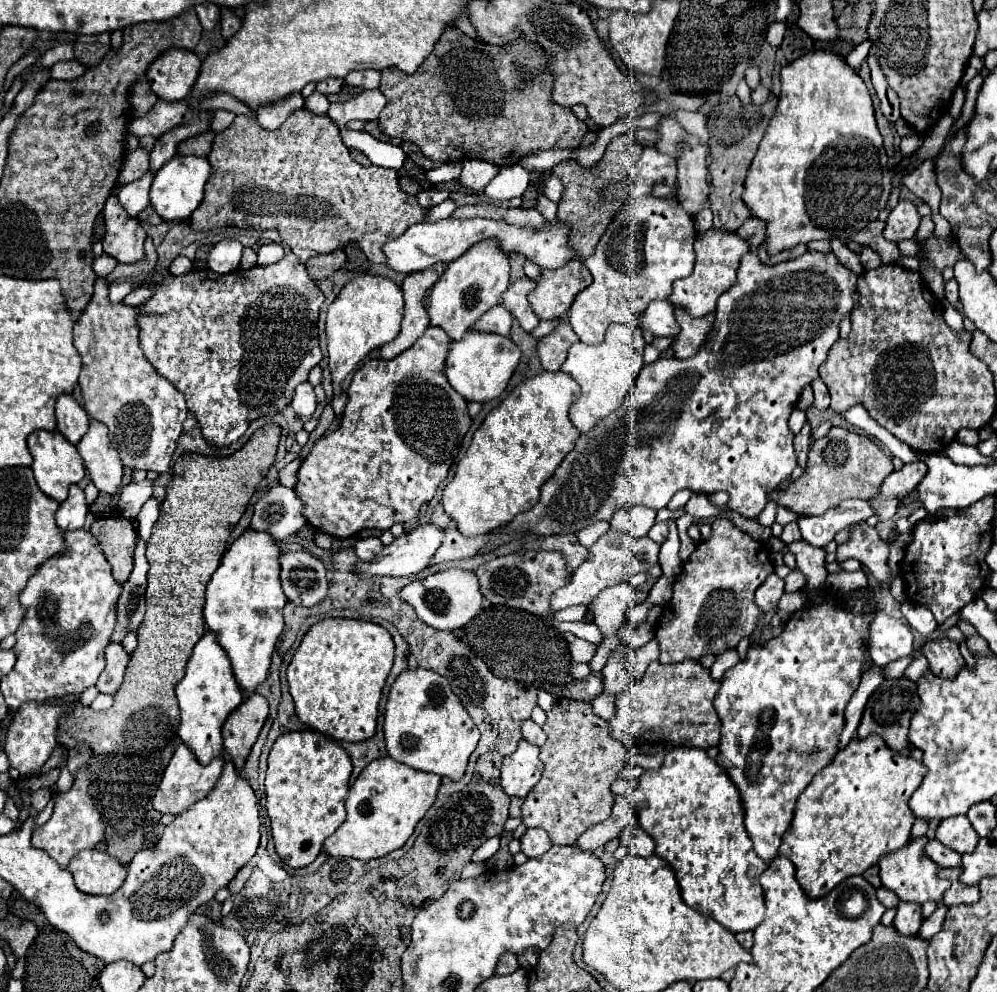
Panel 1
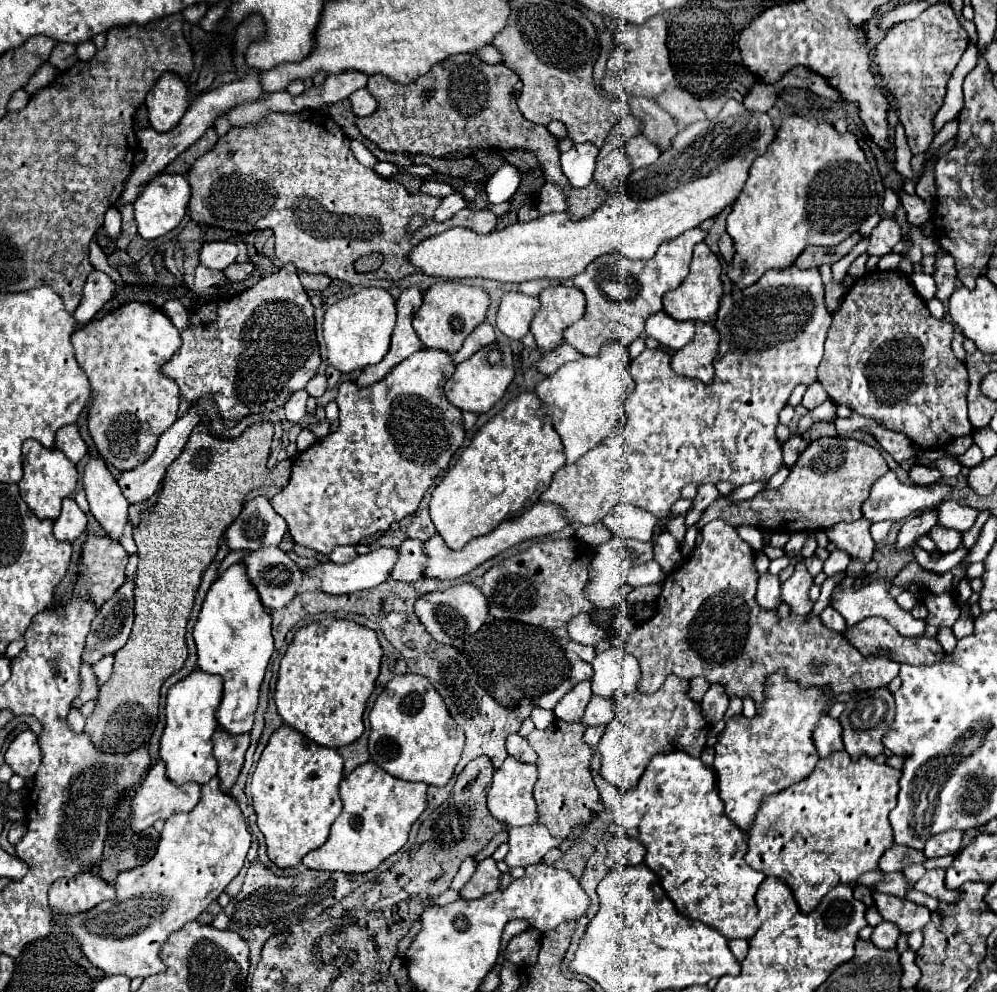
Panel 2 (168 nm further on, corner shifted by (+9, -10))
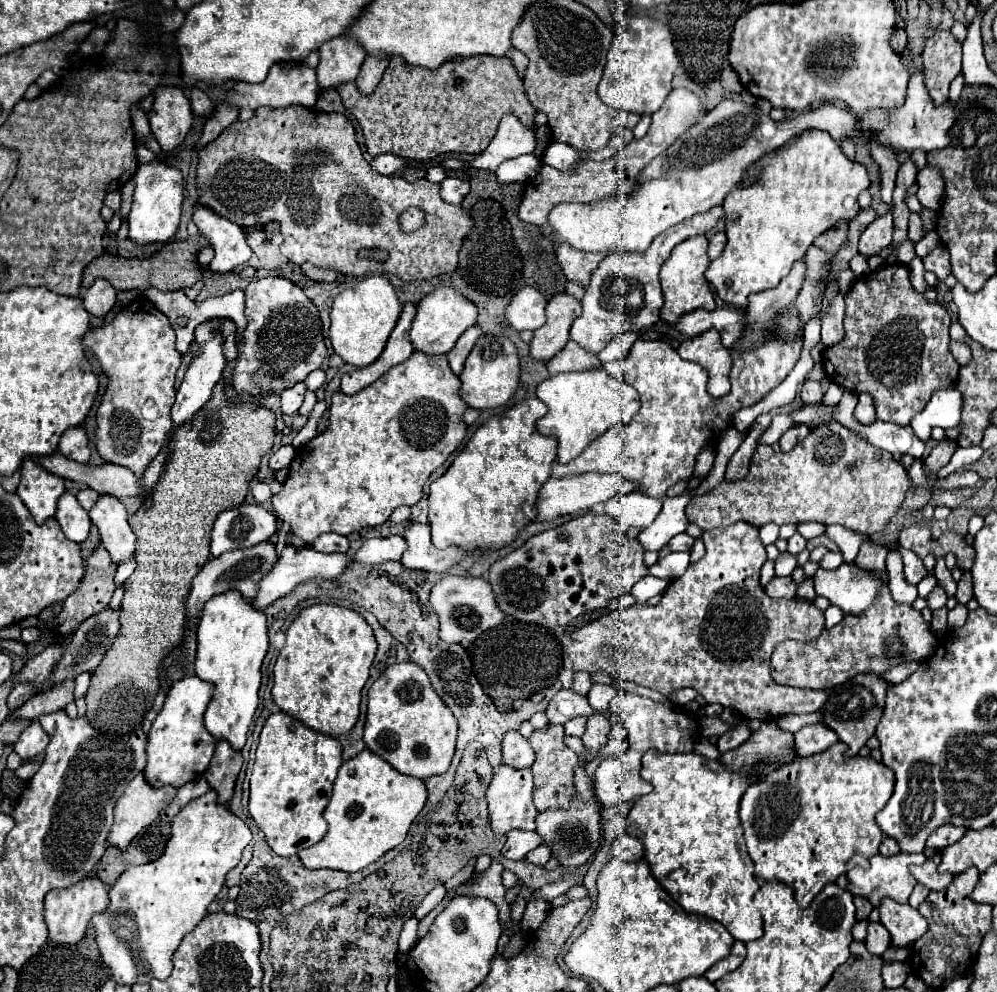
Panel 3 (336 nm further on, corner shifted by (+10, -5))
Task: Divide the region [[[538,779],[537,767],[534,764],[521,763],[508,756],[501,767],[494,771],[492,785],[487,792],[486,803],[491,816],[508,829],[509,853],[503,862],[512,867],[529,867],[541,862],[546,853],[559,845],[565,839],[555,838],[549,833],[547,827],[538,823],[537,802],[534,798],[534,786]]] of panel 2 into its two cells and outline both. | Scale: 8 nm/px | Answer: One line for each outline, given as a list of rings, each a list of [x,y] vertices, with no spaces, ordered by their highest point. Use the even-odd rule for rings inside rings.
[[[508,756],[501,767],[494,771],[492,785],[487,792],[486,803],[491,816],[504,825],[505,829],[526,827],[538,823],[537,802],[534,798],[534,786],[538,779],[534,764],[521,763]]]
[[[536,823],[526,827],[508,829],[509,853],[503,862],[512,867],[529,867],[541,862],[546,853],[553,848],[559,848],[565,839],[555,838],[547,827]]]

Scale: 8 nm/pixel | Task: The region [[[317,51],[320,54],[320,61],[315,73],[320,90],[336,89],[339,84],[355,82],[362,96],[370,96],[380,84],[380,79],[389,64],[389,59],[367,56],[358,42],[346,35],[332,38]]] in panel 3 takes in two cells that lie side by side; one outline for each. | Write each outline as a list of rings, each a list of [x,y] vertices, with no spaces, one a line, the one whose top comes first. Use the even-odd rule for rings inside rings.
[[[346,35],[332,38],[317,51],[320,61],[315,73],[320,90],[336,89],[339,84],[355,82],[366,59],[363,48]]]
[[[367,56],[356,78],[356,87],[362,96],[370,96],[380,84],[380,79],[386,71],[389,59],[375,58],[375,56]]]

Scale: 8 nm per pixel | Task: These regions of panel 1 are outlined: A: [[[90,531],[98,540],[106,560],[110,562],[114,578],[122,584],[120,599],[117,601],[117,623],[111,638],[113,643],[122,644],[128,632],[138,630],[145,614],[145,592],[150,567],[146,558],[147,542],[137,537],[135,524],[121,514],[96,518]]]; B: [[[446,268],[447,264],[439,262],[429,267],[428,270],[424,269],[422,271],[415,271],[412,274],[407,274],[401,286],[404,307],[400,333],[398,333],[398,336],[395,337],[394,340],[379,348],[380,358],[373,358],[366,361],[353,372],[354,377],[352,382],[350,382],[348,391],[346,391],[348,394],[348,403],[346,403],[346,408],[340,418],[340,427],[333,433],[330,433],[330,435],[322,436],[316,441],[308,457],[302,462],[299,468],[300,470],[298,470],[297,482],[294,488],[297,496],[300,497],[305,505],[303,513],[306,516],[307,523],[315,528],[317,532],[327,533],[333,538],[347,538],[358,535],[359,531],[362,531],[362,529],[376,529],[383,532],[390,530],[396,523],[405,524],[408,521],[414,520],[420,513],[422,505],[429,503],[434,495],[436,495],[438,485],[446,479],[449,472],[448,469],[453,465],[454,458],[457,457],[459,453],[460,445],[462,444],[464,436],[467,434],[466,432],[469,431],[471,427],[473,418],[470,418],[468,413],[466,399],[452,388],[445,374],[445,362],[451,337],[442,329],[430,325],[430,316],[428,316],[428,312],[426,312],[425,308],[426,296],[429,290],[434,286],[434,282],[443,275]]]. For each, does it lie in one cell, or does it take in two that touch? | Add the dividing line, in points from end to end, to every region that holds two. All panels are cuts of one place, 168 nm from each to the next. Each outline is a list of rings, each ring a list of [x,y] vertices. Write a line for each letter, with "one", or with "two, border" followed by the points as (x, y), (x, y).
A: two, border (137, 537), (132, 555), (131, 571), (122, 584)
B: two, border (430, 325), (402, 352), (391, 358), (380, 358)

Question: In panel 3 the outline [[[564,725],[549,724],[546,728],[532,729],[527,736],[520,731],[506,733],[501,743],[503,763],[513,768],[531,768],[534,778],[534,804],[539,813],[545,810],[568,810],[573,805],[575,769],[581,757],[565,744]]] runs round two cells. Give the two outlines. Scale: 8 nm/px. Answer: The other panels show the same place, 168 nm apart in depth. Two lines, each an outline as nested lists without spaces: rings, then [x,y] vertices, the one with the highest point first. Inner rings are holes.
[[[549,723],[546,728],[532,729],[527,734],[527,740],[535,752],[531,771],[534,778],[534,804],[539,813],[545,810],[568,810],[576,797],[575,769],[582,758],[565,744],[566,735],[564,725]]]
[[[520,731],[506,733],[501,743],[503,763],[513,768],[531,768],[535,761],[535,752]]]

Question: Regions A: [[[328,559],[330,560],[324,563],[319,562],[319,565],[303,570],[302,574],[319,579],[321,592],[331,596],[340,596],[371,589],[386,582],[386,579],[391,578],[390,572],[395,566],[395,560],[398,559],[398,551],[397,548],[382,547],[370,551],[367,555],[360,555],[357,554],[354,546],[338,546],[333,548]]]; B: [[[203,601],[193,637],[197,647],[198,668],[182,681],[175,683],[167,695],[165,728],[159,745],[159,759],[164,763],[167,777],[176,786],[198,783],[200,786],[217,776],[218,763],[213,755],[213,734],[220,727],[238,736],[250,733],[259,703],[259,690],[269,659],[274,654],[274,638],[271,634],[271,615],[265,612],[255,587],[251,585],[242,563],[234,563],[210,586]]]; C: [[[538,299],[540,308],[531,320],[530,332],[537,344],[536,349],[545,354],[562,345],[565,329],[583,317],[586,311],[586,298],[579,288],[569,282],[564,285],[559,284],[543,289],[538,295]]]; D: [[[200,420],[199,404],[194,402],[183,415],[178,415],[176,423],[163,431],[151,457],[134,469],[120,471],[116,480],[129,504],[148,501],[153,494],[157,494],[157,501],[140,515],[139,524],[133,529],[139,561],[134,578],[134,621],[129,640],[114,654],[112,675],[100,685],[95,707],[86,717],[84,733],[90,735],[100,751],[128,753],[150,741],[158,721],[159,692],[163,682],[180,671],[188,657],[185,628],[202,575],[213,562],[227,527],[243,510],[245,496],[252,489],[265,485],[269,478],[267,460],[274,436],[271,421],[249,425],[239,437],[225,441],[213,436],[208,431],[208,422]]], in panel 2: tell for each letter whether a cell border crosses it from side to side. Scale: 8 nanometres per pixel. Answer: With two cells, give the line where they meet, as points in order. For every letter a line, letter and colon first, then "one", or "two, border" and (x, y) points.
A: two, border (358, 554), (342, 563), (330, 561)
B: two, border (197, 668), (205, 672), (218, 674), (221, 678), (221, 698), (214, 714), (219, 726)
C: one
D: two, border (199, 421), (190, 432), (181, 452), (166, 468), (157, 493)

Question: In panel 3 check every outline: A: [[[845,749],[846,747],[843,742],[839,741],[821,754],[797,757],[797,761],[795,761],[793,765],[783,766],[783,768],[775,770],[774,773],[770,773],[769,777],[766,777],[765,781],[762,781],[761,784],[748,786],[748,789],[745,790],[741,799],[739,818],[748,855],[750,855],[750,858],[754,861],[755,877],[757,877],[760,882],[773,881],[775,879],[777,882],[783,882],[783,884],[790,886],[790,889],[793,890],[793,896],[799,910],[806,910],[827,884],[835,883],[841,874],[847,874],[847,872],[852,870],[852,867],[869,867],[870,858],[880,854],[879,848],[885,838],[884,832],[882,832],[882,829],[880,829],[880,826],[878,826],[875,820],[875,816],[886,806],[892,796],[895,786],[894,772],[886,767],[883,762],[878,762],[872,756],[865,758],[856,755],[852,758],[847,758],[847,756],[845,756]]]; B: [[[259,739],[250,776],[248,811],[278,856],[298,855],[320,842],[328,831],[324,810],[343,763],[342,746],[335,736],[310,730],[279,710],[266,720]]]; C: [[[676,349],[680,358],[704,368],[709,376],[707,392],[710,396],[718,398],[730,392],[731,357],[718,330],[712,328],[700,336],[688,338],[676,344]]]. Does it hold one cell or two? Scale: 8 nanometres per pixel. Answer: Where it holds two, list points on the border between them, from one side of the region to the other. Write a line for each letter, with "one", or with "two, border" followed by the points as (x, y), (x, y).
A: one
B: one
C: one

